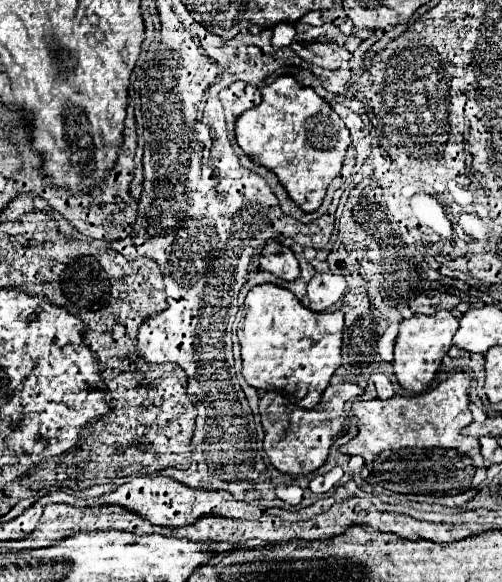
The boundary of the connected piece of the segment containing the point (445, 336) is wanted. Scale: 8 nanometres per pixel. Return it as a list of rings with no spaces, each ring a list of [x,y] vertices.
[[[440,311],[438,315],[414,315],[400,323],[400,333],[394,345],[394,375],[398,383],[412,393],[422,393],[430,387],[442,357],[452,347],[452,337],[458,331],[458,319],[450,311]]]

